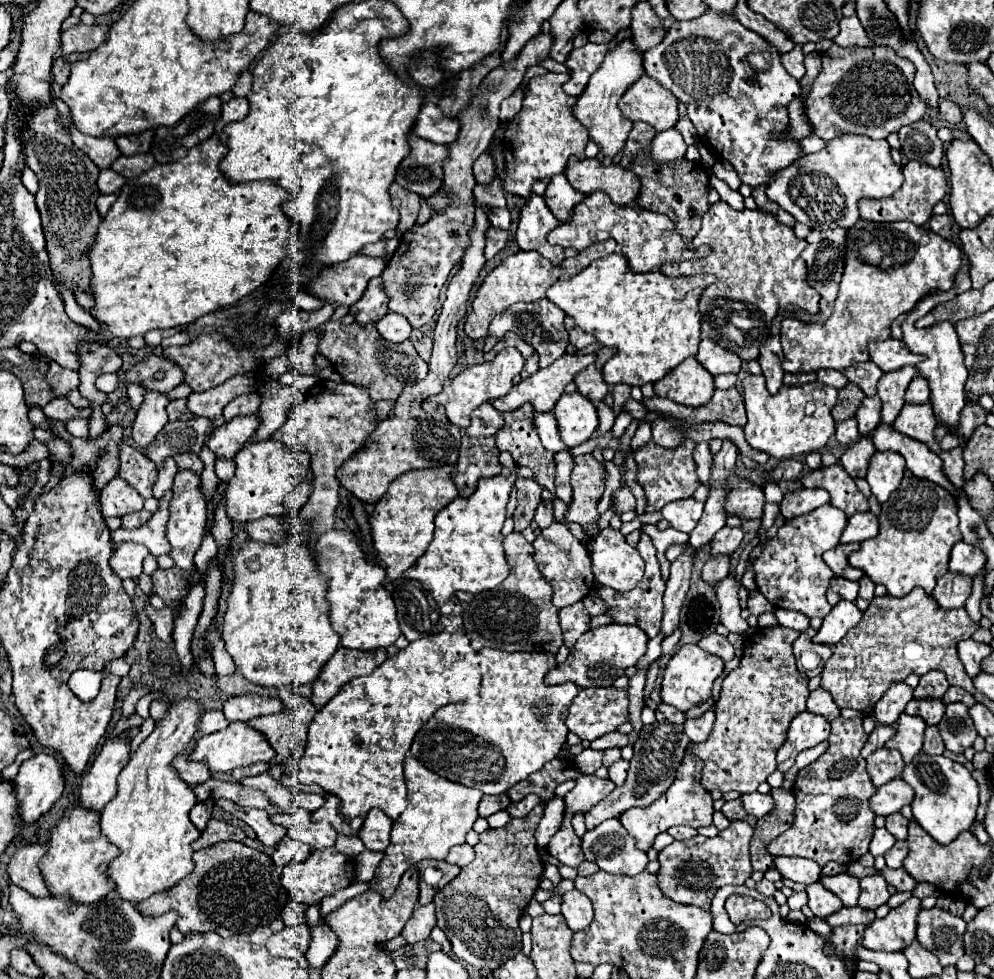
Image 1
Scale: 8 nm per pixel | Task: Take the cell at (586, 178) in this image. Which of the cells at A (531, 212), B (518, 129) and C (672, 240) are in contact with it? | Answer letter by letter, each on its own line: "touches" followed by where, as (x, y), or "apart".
A: apart
B: touches (570, 158)
C: touches (609, 198)

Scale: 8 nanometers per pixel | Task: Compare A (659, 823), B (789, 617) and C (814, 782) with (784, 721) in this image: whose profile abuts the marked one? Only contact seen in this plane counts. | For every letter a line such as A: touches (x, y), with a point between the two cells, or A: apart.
A: touches (701, 784)
B: touches (788, 627)
C: apart

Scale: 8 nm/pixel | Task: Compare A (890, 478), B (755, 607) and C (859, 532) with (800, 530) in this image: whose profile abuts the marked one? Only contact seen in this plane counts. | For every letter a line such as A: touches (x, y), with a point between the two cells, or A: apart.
A: apart
B: touches (765, 597)
C: touches (843, 530)

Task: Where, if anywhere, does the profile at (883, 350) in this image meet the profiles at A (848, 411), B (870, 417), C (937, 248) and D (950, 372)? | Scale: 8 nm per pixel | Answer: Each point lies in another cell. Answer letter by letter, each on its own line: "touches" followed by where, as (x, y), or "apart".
A: apart
B: apart
C: touches (873, 340)
D: touches (912, 352)

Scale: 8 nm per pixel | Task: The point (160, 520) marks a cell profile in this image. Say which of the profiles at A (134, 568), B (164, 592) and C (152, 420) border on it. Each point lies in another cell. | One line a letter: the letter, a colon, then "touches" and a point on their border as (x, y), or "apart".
A: touches (134, 542)
B: touches (167, 522)
C: apart

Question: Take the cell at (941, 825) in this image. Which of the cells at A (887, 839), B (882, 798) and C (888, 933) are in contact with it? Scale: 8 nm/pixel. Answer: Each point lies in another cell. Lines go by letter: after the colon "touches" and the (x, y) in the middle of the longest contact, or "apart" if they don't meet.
A: apart
B: touches (910, 786)
C: apart

